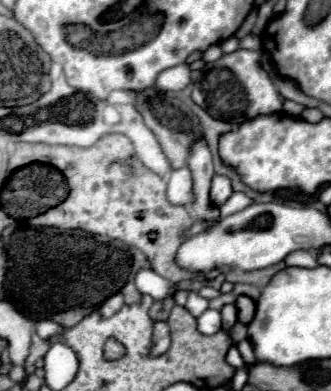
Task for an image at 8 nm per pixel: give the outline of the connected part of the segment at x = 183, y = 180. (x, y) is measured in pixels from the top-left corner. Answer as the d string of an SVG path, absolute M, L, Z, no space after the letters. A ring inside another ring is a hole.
M188 168L172 170L170 180L168 180L168 200L176 206L188 206L194 202L194 192L192 192L192 178Z

